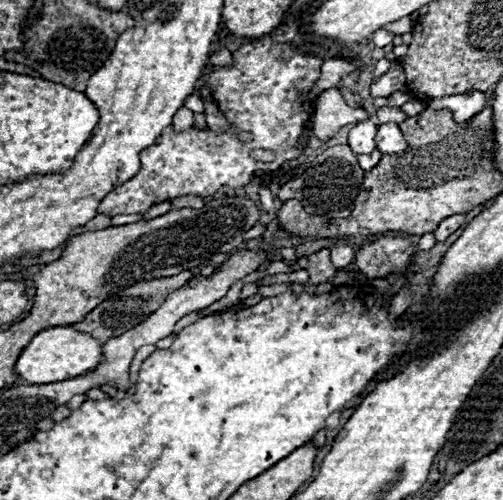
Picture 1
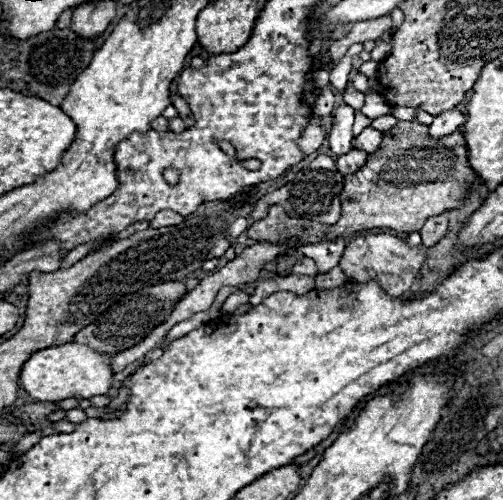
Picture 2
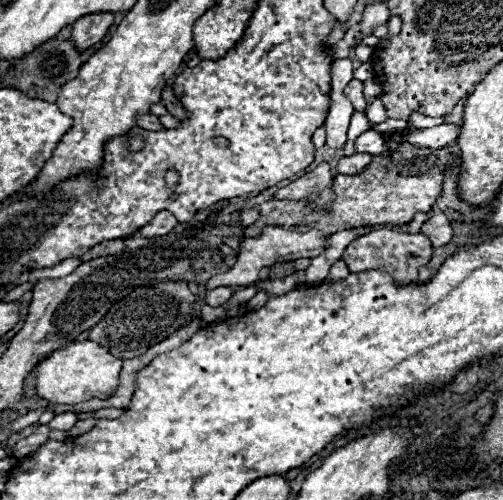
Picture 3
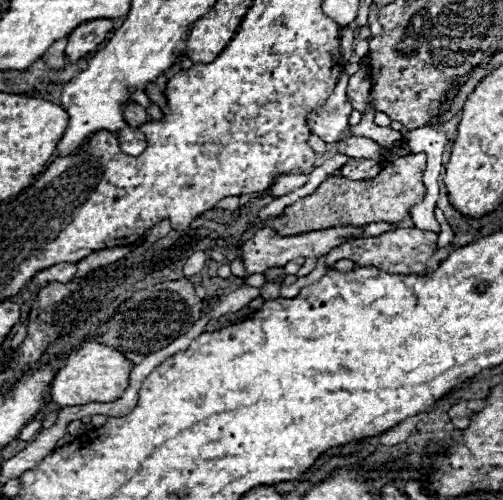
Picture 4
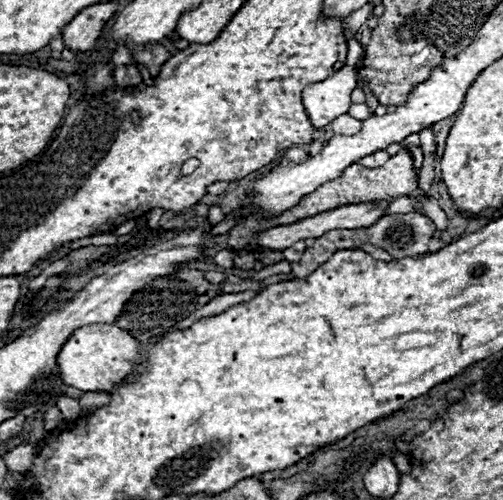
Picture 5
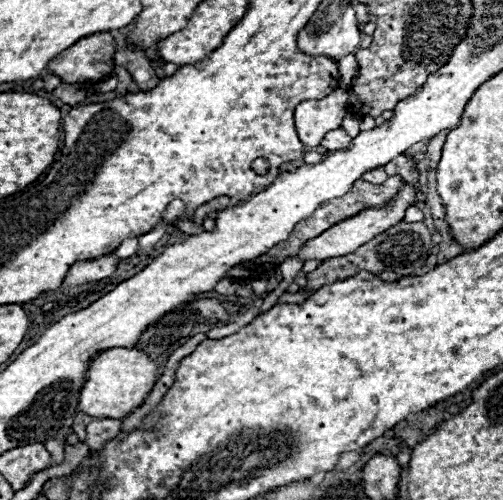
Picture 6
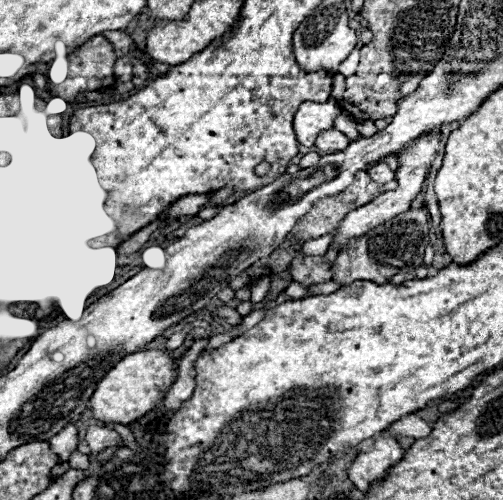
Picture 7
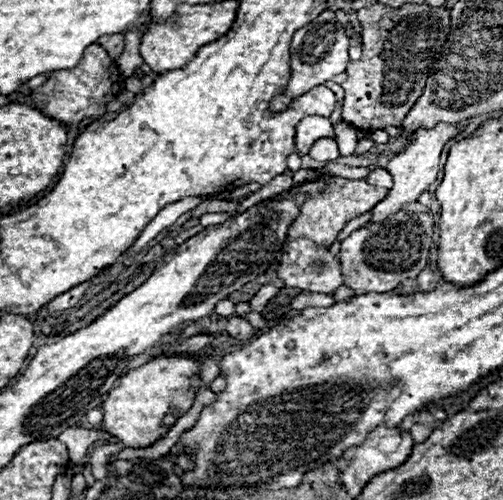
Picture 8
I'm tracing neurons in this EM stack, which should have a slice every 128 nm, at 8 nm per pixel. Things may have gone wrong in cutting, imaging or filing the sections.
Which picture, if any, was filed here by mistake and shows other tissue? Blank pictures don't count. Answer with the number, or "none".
none

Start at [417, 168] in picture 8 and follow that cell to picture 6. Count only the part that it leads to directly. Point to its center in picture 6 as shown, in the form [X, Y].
[342, 238]

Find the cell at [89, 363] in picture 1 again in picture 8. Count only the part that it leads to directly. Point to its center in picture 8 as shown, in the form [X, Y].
[139, 410]

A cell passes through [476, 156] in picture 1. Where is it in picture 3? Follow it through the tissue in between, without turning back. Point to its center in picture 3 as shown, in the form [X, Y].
[406, 180]

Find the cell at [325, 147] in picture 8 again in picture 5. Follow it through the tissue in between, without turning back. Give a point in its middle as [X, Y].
[344, 125]

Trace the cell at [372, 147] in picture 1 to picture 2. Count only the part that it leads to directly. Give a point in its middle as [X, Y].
[341, 137]

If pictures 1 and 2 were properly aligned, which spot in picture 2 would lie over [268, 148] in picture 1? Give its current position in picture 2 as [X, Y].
[251, 157]

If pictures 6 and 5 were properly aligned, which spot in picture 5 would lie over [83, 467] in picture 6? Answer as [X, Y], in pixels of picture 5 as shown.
[77, 443]

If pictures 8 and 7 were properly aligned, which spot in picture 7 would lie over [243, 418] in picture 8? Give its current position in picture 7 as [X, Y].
[243, 409]

